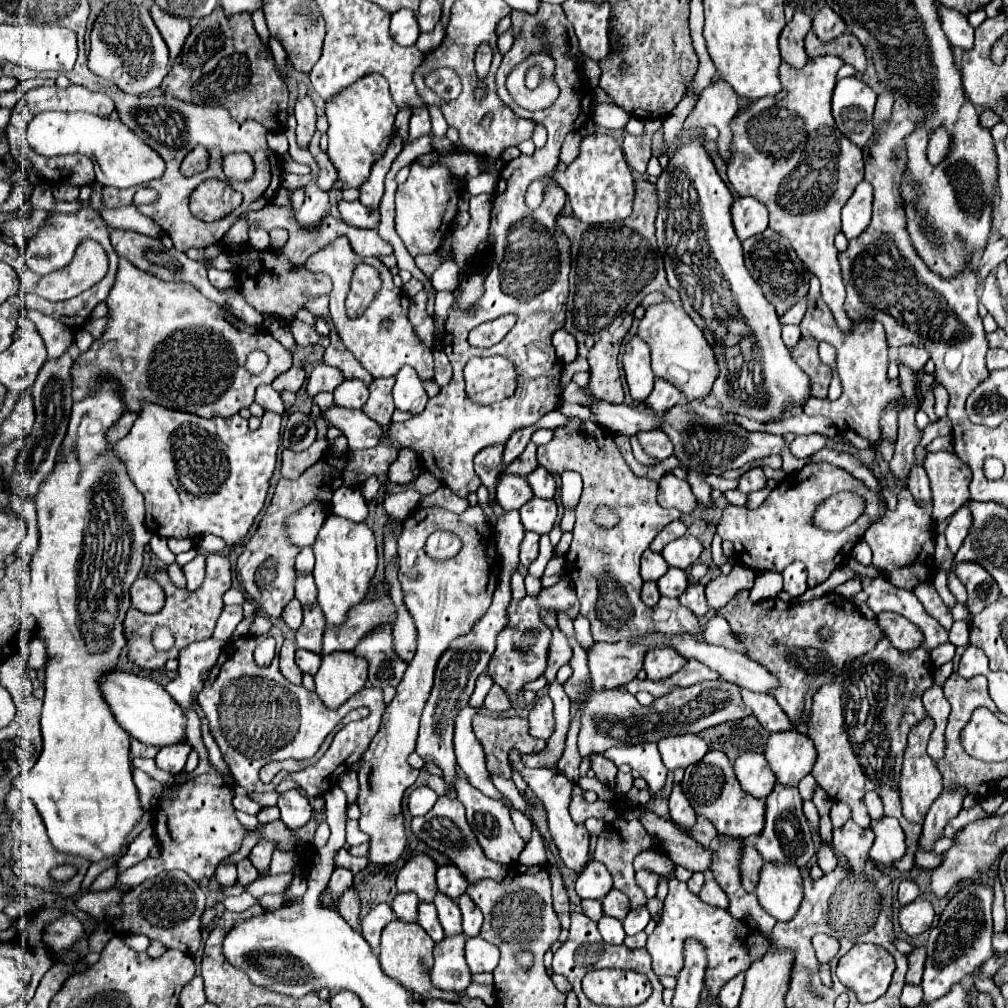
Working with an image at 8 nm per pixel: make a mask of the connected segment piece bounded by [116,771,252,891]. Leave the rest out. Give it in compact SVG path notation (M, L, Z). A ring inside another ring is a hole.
M216 771L198 775L196 779L182 783L176 789L176 795L172 799L158 803L158 809L154 811L154 831L162 847L160 857L158 859L148 857L128 867L126 871L118 873L116 889L120 891L132 889L140 885L144 879L156 877L158 873L172 871L172 869L186 871L194 881L202 877L210 879L218 863L226 859L230 853L236 853L242 841L252 833L234 817L232 787L224 783Z

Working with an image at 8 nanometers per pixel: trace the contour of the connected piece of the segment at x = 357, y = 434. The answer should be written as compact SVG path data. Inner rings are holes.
M328 407L322 411L322 417L344 431L348 437L348 447L352 451L356 449L366 449L366 447L376 447L382 437L382 427L368 419L362 411L352 411L352 409L342 409L342 407Z

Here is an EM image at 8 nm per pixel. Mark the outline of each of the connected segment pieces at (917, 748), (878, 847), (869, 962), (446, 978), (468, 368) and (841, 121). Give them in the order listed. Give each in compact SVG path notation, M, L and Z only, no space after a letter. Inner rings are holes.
M930 717L922 719L922 723L916 723L912 731L908 733L908 743L904 751L904 763L902 763L902 773L900 773L900 801L902 801L902 811L904 817L912 823L922 823L924 815L928 813L930 805L934 799L942 793L942 775L936 769L936 761L926 753L926 743L930 739L930 733L934 731L934 721Z
M884 816L882 821L872 821L871 828L875 833L874 845L870 849L870 859L876 865L886 865L892 867L896 861L900 861L904 857L906 851L906 839L904 839L904 831L898 825L896 817ZM886 823L890 823L890 831L886 831Z
M856 943L841 957L836 969L839 980L848 989L853 990L862 1003L874 1002L880 995L884 995L890 985L892 973L894 973L894 957L886 949L870 943Z
M466 935L444 937L434 947L434 967L430 971L432 985L442 991L464 991L470 985L470 971L464 959Z
M472 357L464 367L465 391L474 403L494 403L516 389L514 365L504 357Z
M858 77L838 79L832 95L832 115L838 129L858 147L872 135L876 93Z

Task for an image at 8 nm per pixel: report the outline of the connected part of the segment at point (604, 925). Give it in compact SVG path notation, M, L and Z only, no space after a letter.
M602 915L602 919L598 921L598 931L606 943L614 943L614 945L620 945L626 937L622 923L618 919L608 917L608 915Z

